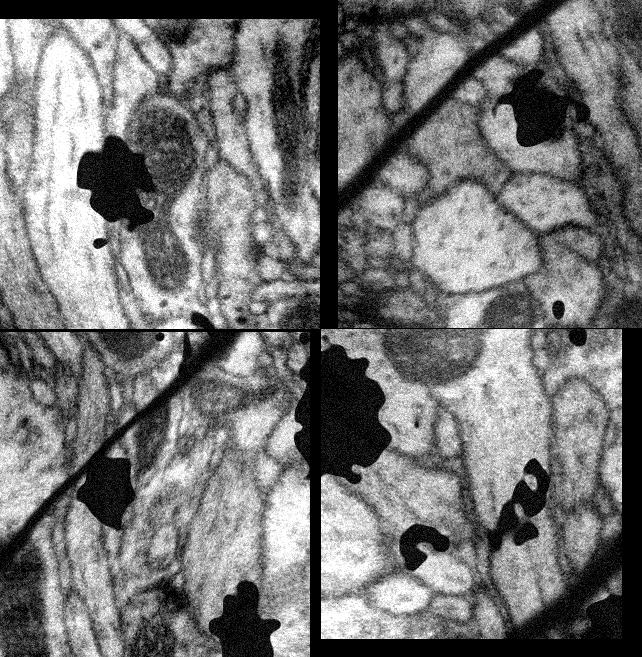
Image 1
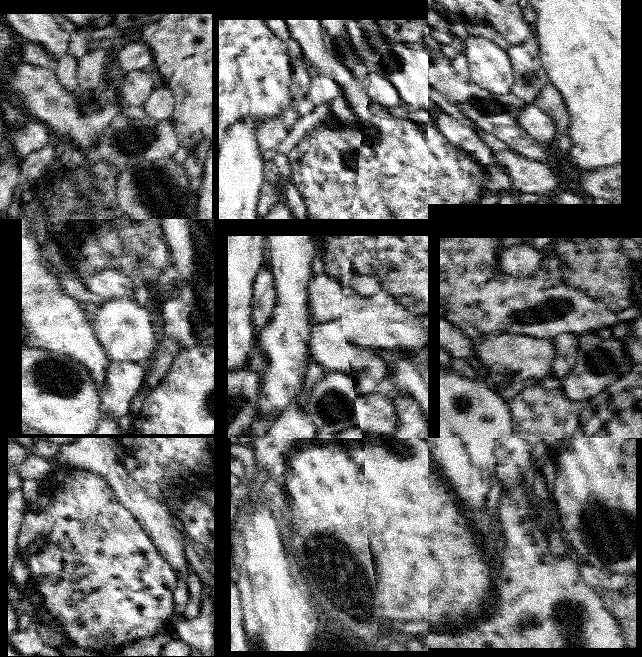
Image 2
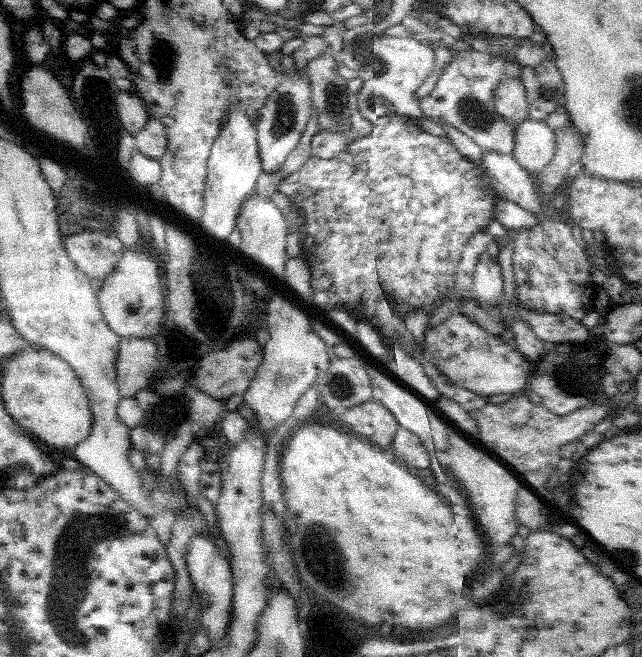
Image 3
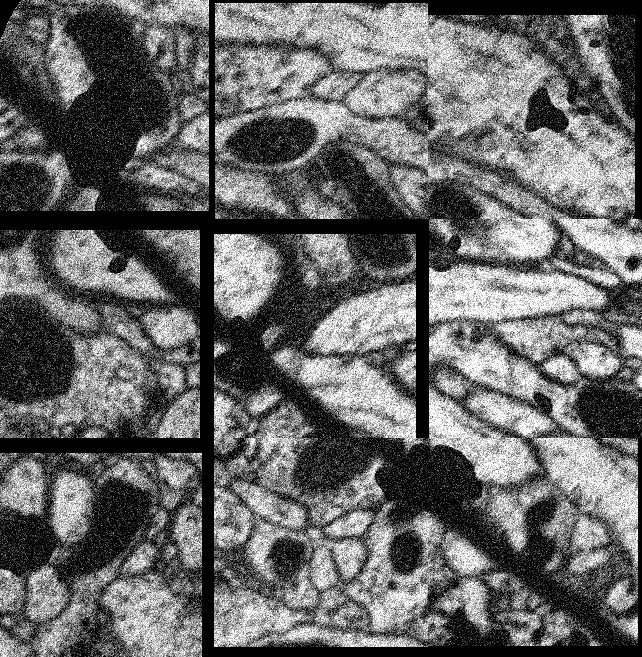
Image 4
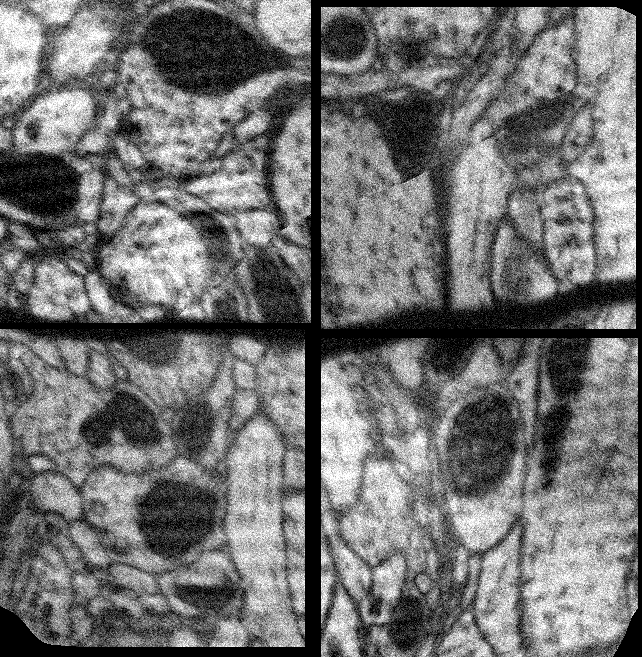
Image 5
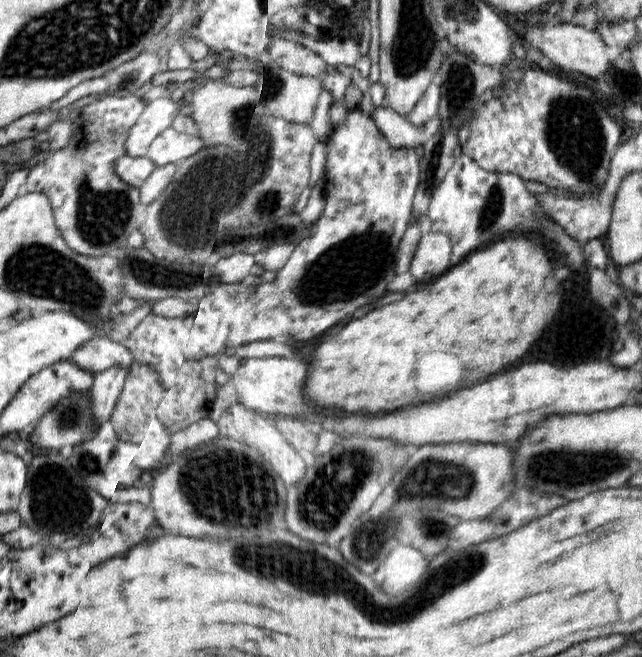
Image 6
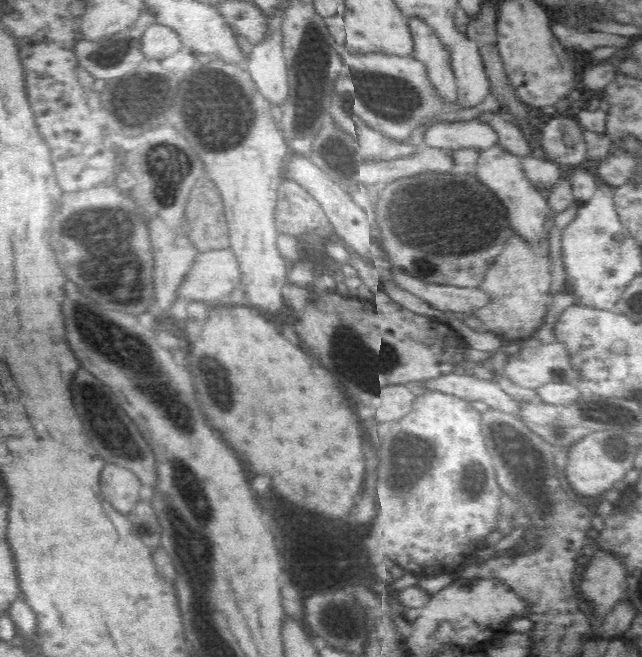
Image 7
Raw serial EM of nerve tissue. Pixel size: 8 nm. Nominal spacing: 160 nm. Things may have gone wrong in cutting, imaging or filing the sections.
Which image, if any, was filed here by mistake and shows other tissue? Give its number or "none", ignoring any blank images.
1

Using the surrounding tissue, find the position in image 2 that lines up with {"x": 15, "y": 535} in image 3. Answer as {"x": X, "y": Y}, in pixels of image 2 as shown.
{"x": 26, "y": 529}

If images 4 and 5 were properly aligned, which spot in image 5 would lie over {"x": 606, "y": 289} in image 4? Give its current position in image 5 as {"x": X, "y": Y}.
{"x": 457, "y": 605}

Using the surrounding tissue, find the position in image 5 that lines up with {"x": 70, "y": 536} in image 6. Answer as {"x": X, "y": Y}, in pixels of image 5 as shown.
{"x": 434, "y": 630}

